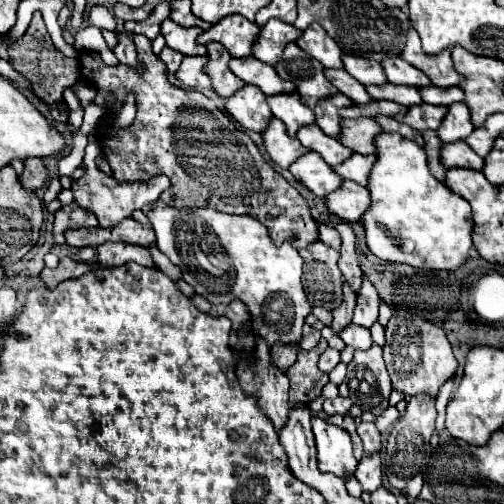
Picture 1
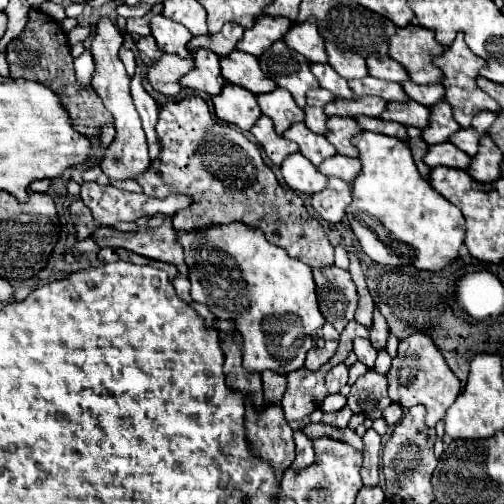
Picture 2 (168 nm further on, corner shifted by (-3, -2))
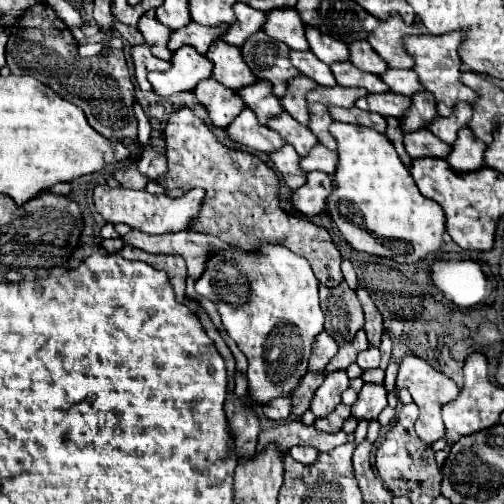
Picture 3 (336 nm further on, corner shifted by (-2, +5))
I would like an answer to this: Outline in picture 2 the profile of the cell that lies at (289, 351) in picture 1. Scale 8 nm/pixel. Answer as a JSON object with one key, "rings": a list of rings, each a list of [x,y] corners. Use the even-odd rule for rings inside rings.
{"rings":[[[263,371],[263,391],[265,391],[265,403],[267,405],[279,405],[285,393],[287,379],[283,375],[275,375],[271,371]]]}

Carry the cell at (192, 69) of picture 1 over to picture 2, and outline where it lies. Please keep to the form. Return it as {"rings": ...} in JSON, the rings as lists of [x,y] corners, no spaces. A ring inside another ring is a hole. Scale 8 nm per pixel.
{"rings":[[[161,55],[147,67],[147,81],[157,93],[179,95],[179,79],[191,71],[191,59],[179,59],[177,55]]]}

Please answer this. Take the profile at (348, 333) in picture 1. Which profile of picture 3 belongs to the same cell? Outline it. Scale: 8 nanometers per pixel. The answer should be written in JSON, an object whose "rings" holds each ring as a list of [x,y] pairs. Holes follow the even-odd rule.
{"rings":[[[370,346],[368,350],[362,350],[362,352],[358,352],[358,366],[362,368],[362,370],[368,370],[368,368],[378,368],[378,364],[380,364],[380,352],[378,352],[378,348],[376,346]]]}

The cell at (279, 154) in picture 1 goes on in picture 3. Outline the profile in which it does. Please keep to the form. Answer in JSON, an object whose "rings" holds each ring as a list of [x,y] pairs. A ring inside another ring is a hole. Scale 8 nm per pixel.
{"rings":[[[244,108],[234,118],[234,124],[228,126],[228,134],[232,140],[266,154],[272,154],[286,144],[282,136],[278,136],[278,132],[258,124],[258,118],[254,116],[254,112],[250,112],[250,108]]]}

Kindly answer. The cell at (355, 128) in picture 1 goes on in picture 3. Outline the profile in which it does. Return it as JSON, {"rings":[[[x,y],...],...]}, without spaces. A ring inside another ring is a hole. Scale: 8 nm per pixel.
{"rings":[[[308,104],[308,110],[310,110],[310,126],[308,128],[318,136],[320,144],[324,144],[330,150],[336,150],[338,144],[336,144],[334,136],[330,136],[330,130],[328,130],[328,126],[334,122],[328,112],[328,106],[326,104]]]}

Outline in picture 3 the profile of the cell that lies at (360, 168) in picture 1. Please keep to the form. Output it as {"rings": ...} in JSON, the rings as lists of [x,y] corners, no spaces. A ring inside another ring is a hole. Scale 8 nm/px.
{"rings":[[[316,144],[310,150],[310,156],[302,158],[302,170],[304,172],[320,170],[320,172],[326,172],[326,174],[332,176],[336,166],[338,166],[338,152],[332,152],[326,146],[322,146],[322,144]]]}

